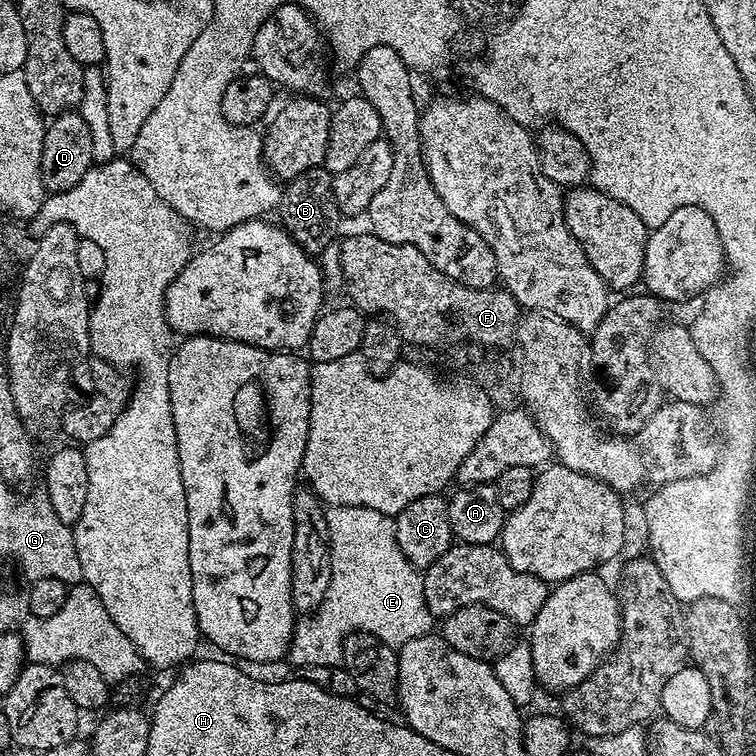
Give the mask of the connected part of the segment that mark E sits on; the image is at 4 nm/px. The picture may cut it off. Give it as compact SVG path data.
M331 506L324 513L324 521L328 527L328 545L330 546L330 586L326 590L326 598L322 598L320 607L315 612L305 615L292 630L292 643L288 645L287 659L292 659L296 668L312 668L317 664L320 668L328 668L331 664L339 665L344 659L344 637L349 632L369 632L374 634L382 642L393 646L405 644L419 636L427 636L433 631L434 618L430 614L424 602L424 578L423 575L408 561L406 554L402 554L402 546L398 546L396 537L396 521L391 516L382 514L378 510L370 510L366 506Z

